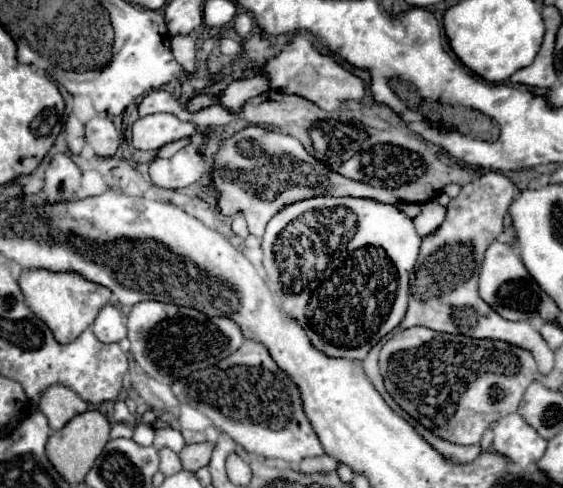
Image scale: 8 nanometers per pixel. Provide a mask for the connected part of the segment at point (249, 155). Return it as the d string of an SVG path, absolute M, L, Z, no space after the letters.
M247 127L233 137L225 139L223 147L213 153L215 171L213 183L219 193L219 209L223 215L233 215L243 211L249 223L249 233L263 237L265 227L273 215L277 215L287 205L293 205L311 197L361 197L373 199L379 203L393 205L401 209L407 217L415 219L421 211L417 203L399 201L389 189L365 185L361 181L347 179L331 169L327 169L321 161L317 161L305 147L291 135L283 135L281 131L267 131L263 127Z

